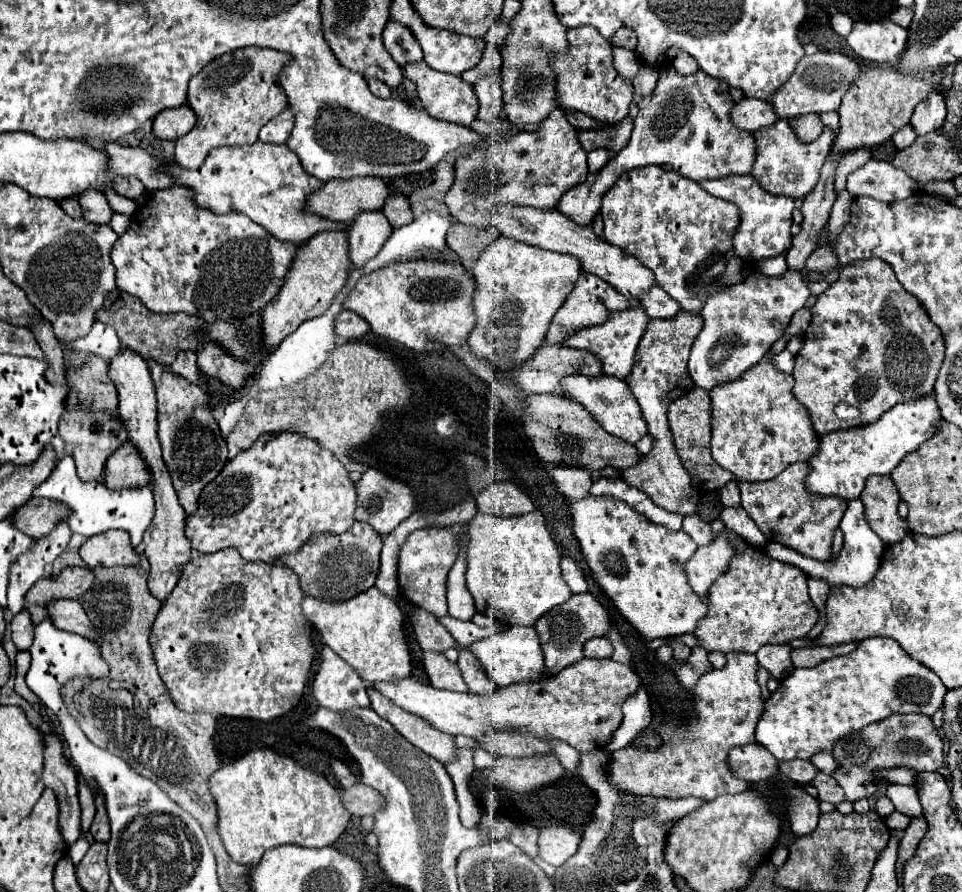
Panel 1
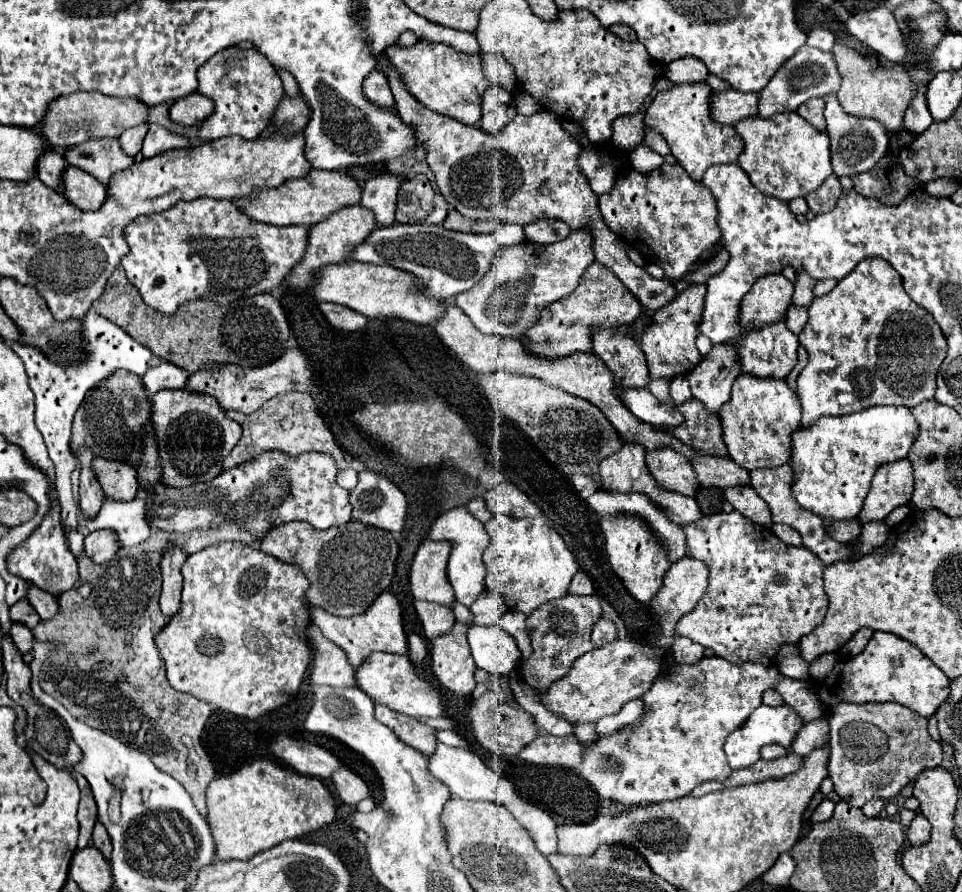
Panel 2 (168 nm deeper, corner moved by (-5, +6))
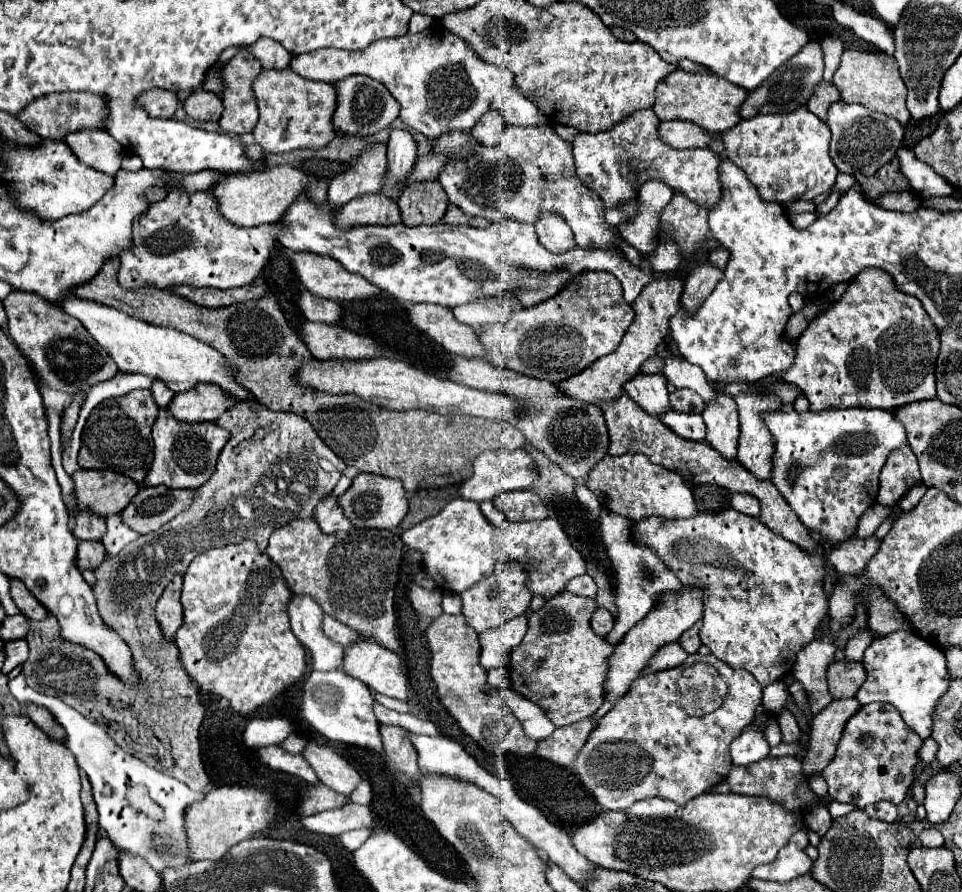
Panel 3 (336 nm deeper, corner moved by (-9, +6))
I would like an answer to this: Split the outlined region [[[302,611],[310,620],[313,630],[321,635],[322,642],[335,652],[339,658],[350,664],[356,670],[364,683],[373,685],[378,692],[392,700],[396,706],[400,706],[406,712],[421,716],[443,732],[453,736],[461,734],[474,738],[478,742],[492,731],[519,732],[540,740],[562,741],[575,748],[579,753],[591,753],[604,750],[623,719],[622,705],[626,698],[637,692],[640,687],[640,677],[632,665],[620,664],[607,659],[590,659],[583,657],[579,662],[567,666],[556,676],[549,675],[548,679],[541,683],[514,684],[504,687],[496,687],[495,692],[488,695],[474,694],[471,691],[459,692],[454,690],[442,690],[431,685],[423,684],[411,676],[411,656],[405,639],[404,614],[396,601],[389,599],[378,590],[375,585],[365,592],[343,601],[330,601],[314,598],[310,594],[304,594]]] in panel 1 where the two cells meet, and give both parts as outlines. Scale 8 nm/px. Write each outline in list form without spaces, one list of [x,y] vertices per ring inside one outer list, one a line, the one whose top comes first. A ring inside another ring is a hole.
[[[375,585],[365,592],[360,592],[355,596],[343,601],[330,601],[321,598],[314,598],[310,594],[304,594],[302,600],[302,611],[305,617],[310,620],[313,630],[321,635],[322,642],[335,652],[339,658],[350,664],[356,670],[359,677],[366,684],[395,683],[399,680],[411,677],[411,656],[405,639],[404,614],[398,607],[396,601],[389,599],[378,590]]]
[[[583,657],[556,676],[549,675],[541,683],[496,687],[495,692],[488,695],[442,690],[412,677],[395,683],[372,685],[396,706],[421,716],[434,728],[453,736],[461,734],[479,742],[492,731],[519,732],[543,741],[562,741],[575,748],[576,752],[591,753],[606,749],[623,719],[623,702],[637,692],[640,677],[632,665],[620,664],[609,658]]]

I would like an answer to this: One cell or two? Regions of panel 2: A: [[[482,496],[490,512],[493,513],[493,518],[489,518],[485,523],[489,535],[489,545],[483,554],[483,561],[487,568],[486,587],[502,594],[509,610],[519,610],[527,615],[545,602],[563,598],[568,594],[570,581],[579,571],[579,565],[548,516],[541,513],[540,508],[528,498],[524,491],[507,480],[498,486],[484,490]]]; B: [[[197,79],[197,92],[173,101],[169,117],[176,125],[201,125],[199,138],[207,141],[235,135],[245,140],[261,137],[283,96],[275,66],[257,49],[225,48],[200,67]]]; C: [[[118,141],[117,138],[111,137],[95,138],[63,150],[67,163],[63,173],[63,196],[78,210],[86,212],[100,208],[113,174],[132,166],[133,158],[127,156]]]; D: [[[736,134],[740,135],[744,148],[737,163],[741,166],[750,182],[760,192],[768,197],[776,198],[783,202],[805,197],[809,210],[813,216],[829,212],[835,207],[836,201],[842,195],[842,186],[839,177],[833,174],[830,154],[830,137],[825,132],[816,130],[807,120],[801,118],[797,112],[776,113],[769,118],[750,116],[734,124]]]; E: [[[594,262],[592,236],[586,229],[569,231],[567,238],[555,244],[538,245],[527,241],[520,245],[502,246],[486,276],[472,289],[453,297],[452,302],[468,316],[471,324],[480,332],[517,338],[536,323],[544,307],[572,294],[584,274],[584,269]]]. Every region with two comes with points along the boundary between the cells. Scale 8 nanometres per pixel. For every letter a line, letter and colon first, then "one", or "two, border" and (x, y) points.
A: two, border (541, 513), (526, 517), (511, 517), (502, 514), (493, 515)
B: two, border (197, 92), (208, 97), (213, 102), (214, 107), (211, 114), (200, 124)
C: two, border (67, 165), (76, 165), (87, 171), (106, 187)
D: two, border (832, 174), (818, 187), (805, 197)
E: one

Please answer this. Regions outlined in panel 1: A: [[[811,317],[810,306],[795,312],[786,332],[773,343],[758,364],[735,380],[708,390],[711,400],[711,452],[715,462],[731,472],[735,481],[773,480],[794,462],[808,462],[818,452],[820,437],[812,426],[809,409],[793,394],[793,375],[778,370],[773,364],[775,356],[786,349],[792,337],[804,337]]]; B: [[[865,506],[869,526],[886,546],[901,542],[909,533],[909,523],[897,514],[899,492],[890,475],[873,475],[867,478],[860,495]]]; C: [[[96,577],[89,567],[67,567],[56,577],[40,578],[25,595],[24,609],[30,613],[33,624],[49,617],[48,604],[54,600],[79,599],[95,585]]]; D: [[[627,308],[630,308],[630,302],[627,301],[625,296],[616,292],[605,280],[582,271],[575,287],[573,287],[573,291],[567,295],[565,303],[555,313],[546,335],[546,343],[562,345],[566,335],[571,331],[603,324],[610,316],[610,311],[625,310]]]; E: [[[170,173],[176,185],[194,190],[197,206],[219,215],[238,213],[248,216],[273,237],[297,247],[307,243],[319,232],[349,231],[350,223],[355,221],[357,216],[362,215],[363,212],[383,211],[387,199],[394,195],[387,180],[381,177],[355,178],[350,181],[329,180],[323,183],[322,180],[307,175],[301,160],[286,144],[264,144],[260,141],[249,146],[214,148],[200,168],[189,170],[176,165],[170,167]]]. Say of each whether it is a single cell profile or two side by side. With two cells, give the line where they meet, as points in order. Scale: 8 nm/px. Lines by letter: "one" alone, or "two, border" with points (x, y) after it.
A: one
B: one
C: one
D: one
E: two, border (324, 183), (305, 199), (305, 206), (314, 213), (334, 221), (347, 221), (349, 223)

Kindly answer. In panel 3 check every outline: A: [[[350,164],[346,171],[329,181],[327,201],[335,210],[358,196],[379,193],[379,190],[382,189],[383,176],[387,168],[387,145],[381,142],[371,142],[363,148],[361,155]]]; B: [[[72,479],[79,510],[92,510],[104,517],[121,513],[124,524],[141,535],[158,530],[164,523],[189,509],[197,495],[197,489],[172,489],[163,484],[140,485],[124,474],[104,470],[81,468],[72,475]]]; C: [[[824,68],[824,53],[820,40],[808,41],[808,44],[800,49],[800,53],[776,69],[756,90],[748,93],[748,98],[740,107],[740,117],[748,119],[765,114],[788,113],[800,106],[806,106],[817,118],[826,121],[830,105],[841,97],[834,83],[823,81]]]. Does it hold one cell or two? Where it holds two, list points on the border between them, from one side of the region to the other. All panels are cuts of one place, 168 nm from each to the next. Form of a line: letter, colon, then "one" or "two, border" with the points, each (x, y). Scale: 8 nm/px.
A: one
B: two, border (141, 485), (131, 499), (121, 512)
C: two, border (823, 81), (812, 91), (805, 105)

